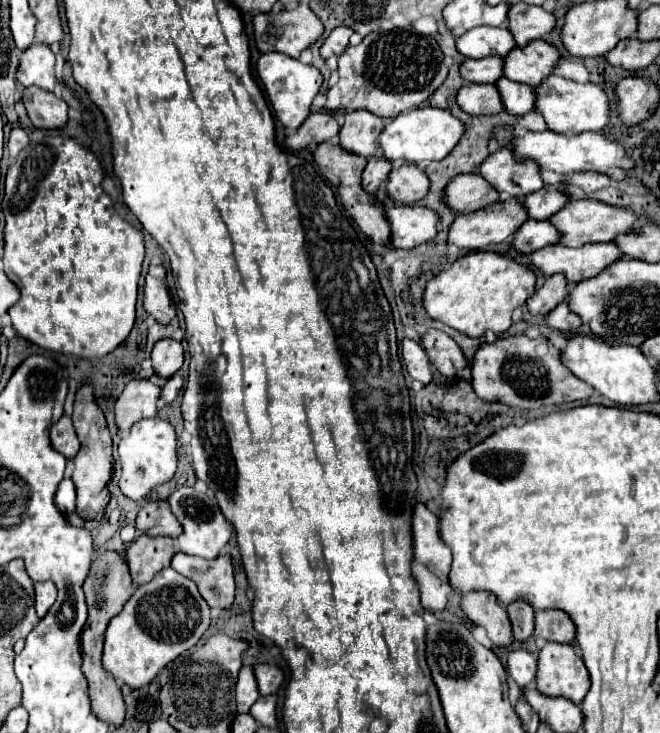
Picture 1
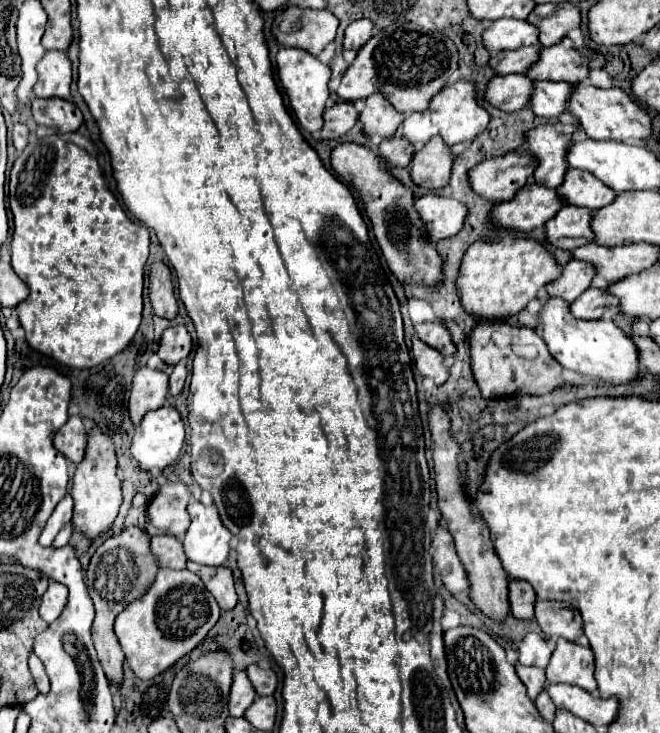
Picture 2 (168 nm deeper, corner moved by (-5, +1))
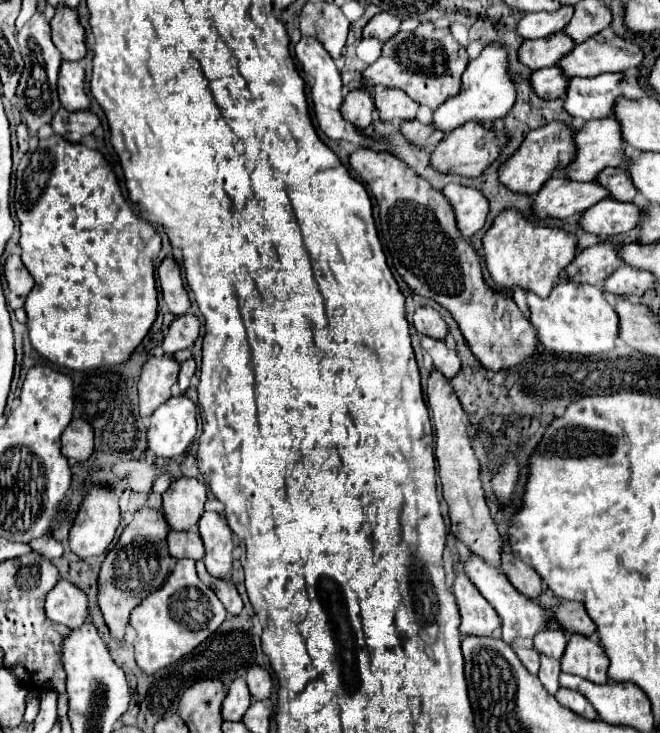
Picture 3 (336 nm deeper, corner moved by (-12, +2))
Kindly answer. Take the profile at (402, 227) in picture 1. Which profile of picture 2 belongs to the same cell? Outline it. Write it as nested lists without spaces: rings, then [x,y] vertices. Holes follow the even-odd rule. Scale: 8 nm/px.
[[[427,193],[415,201],[415,209],[419,211],[421,219],[427,225],[427,237],[429,241],[437,243],[439,239],[453,237],[461,231],[463,221],[467,217],[467,205],[441,197],[437,193]]]

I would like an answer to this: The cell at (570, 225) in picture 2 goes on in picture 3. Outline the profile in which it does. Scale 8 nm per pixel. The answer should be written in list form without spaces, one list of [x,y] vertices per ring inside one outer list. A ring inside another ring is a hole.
[[[604,198],[580,216],[578,226],[588,234],[596,234],[602,240],[606,240],[610,236],[632,230],[638,222],[640,222],[638,206],[634,206],[632,202],[624,204],[612,198]]]

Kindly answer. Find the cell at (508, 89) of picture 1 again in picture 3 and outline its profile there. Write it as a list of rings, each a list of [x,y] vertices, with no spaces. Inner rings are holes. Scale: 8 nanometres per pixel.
[[[600,74],[594,78],[570,78],[566,94],[564,94],[564,110],[582,120],[594,120],[594,118],[606,118],[612,114],[612,104],[614,98],[620,96],[620,82],[622,74]]]

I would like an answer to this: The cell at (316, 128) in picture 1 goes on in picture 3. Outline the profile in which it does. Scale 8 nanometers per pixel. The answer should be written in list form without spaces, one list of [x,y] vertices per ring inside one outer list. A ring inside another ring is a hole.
[[[352,90],[352,92],[348,92],[348,96],[344,98],[344,102],[340,106],[342,116],[350,124],[354,124],[358,130],[364,130],[370,124],[372,110],[374,110],[374,98],[366,90]]]

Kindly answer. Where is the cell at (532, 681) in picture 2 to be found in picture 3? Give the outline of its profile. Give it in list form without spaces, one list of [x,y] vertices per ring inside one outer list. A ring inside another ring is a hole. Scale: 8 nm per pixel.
[[[518,648],[516,654],[518,654],[518,658],[522,660],[522,664],[526,666],[526,670],[530,674],[538,674],[538,668],[540,668],[540,656],[538,656],[538,652],[534,652],[532,648]]]

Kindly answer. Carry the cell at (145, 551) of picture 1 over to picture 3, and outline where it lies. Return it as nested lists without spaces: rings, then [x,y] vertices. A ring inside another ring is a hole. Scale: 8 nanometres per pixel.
[[[190,528],[186,532],[170,532],[168,534],[168,550],[174,558],[192,558],[202,560],[204,558],[204,546],[198,534],[198,528]]]

